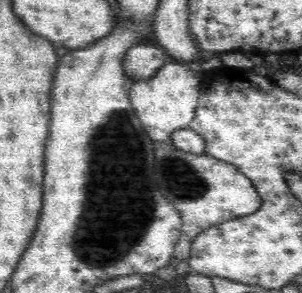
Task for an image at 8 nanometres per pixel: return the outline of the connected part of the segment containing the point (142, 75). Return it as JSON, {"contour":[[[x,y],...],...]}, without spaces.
{"contour":[[[153,44],[133,45],[122,56],[123,75],[130,84],[148,83],[165,66],[165,51]]]}

